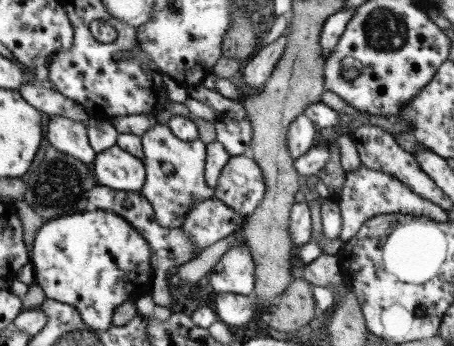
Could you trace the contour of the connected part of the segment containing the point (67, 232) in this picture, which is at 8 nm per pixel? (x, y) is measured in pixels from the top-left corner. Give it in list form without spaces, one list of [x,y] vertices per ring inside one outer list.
[[[92,208],[45,221],[34,240],[31,264],[35,271],[35,284],[43,290],[45,297],[74,306],[80,319],[95,330],[107,330],[112,326],[113,311],[119,304],[134,302],[141,295],[151,294],[151,247],[125,218],[110,211]]]

